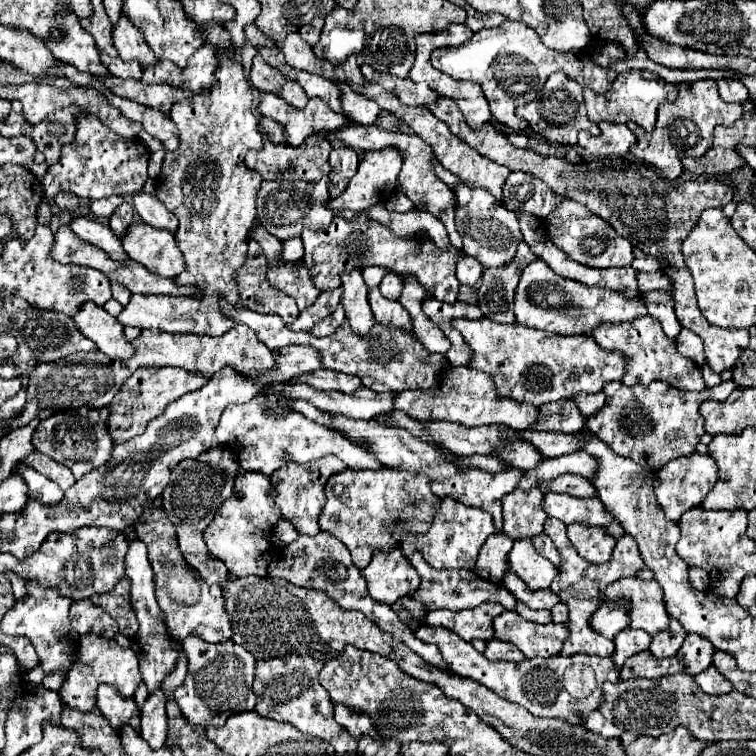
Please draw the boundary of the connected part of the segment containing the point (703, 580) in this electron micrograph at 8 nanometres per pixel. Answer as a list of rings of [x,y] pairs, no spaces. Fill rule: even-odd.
[[[689,567],[689,581],[691,586],[699,591],[704,591],[709,587],[711,579],[706,571],[700,567]]]

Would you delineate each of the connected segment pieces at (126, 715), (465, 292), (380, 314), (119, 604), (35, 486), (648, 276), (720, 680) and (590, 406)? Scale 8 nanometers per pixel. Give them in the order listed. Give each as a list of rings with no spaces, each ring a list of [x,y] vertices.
[[[99,685],[97,689],[97,707],[101,715],[109,721],[109,725],[121,735],[121,727],[129,725],[137,729],[139,723],[139,709],[135,701],[129,697],[121,697],[113,685]]]
[[[461,285],[458,301],[477,305],[479,302],[478,293],[475,293],[475,289],[473,289],[473,287],[469,287],[469,285]]]
[[[373,289],[373,291],[369,291],[369,305],[373,309],[373,315],[375,315],[377,323],[387,325],[387,327],[405,329],[405,331],[413,333],[411,319],[407,315],[405,307],[401,307],[399,301],[389,301],[381,295],[379,289]]]
[[[124,577],[119,581],[111,593],[105,595],[93,595],[93,603],[107,611],[117,623],[119,623],[119,633],[133,637],[137,633],[137,619],[133,615],[133,607],[129,603],[129,579]]]
[[[21,467],[17,473],[29,485],[29,499],[35,499],[35,501],[39,501],[43,505],[57,505],[63,499],[61,487],[57,487],[57,483],[53,483],[51,479],[47,479],[39,471]]]
[[[655,271],[655,273],[637,273],[637,281],[639,281],[639,291],[641,293],[649,293],[649,291],[673,291],[673,283],[669,283],[669,277],[663,275],[663,271]]]
[[[713,665],[707,667],[705,671],[701,671],[699,675],[695,675],[695,681],[709,695],[721,695],[721,693],[727,693],[733,689],[733,685]]]
[[[599,391],[599,393],[593,393],[593,395],[577,395],[577,397],[573,397],[573,399],[577,401],[579,411],[581,411],[585,417],[589,417],[589,415],[593,415],[595,411],[599,411],[599,409],[603,407],[605,393]]]

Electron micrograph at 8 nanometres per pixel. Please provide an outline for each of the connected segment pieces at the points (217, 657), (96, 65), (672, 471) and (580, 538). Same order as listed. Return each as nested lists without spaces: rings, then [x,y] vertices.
[[[187,637],[181,641],[183,653],[187,655],[187,679],[175,691],[175,701],[181,715],[189,725],[201,727],[223,727],[229,715],[251,711],[257,703],[253,693],[253,671],[255,657],[233,641],[205,643],[197,637]]]
[[[65,13],[65,15],[57,17],[57,23],[63,25],[63,39],[45,41],[45,45],[51,49],[51,53],[57,59],[77,67],[77,71],[111,77],[97,55],[95,39],[85,29],[81,29],[77,17],[73,13]]]
[[[693,453],[681,459],[673,459],[673,463],[667,463],[665,467],[661,467],[661,471],[655,473],[657,503],[661,505],[667,519],[677,521],[685,511],[689,511],[691,507],[699,505],[705,499],[705,495],[713,489],[715,481],[717,481],[717,463],[713,461],[713,457]]]
[[[580,523],[567,526],[567,536],[577,553],[589,563],[605,563],[611,557],[615,541],[605,535],[605,527],[590,527]]]

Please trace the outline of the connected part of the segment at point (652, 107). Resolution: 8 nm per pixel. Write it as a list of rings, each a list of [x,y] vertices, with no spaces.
[[[625,71],[625,73],[619,73],[615,77],[615,81],[611,83],[611,89],[605,95],[597,95],[597,93],[585,89],[583,99],[585,99],[585,107],[587,107],[587,117],[593,123],[633,121],[633,123],[641,125],[643,129],[653,131],[657,107],[659,107],[659,103],[663,103],[667,99],[667,91],[665,91],[665,83],[651,71]]]

